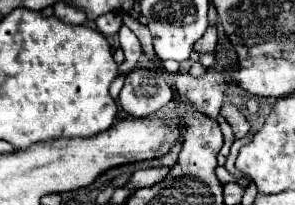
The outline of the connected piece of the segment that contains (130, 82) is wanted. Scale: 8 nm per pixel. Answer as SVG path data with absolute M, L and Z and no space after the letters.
M137 68L125 78L125 86L119 94L119 104L129 116L145 118L169 104L171 98L171 86L165 82L161 72Z

